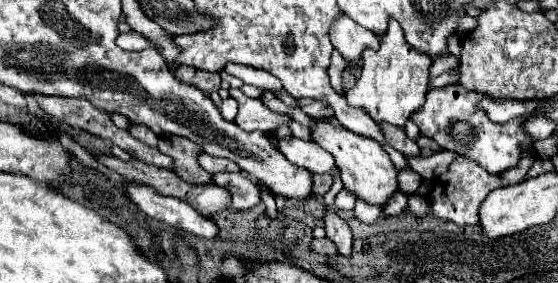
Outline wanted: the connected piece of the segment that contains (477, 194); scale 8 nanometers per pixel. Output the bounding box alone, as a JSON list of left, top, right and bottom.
[430,145,536,227]

